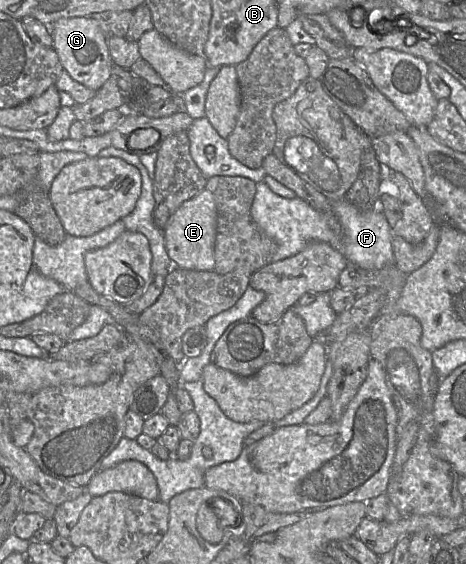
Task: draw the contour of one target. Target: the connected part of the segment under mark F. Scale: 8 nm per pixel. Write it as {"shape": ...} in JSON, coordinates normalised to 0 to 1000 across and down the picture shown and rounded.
{"shape":[[[558,321],[539,369],[545,395],[594,433],[582,465],[624,456],[674,429],[697,429],[732,447],[751,468],[783,480],[807,480],[848,468],[841,438],[843,410],[815,369],[785,374],[768,371],[747,355],[712,360],[715,392],[706,381],[685,376],[642,349],[609,351],[590,344],[577,330]]]}

